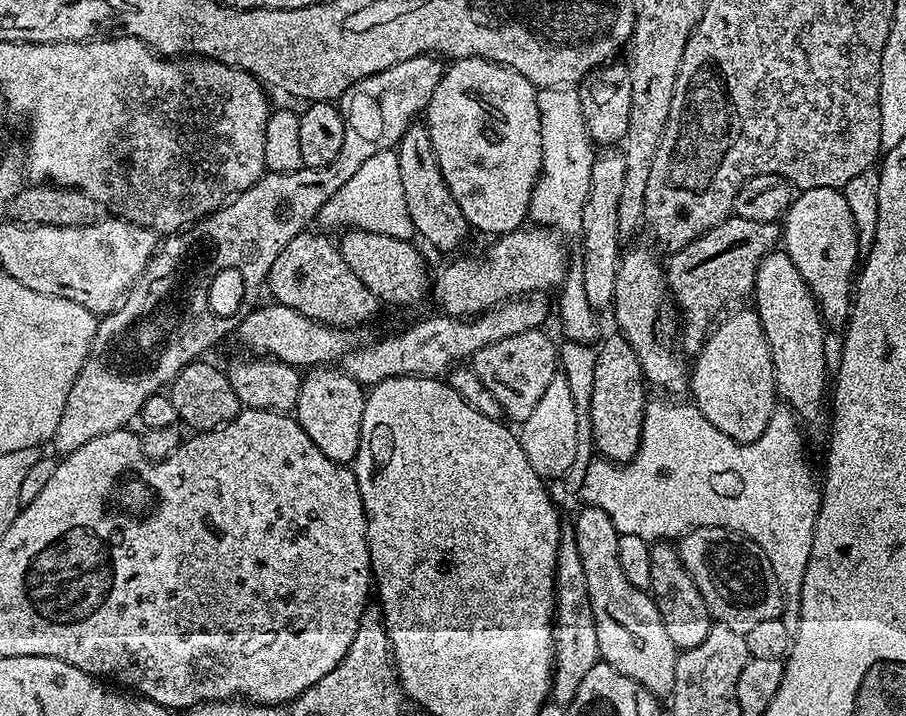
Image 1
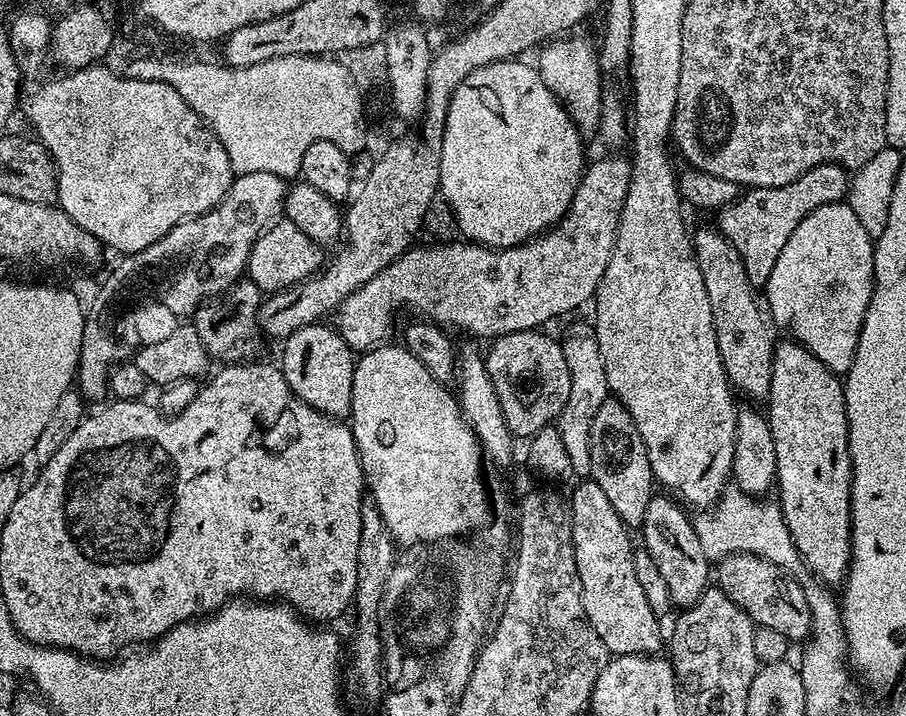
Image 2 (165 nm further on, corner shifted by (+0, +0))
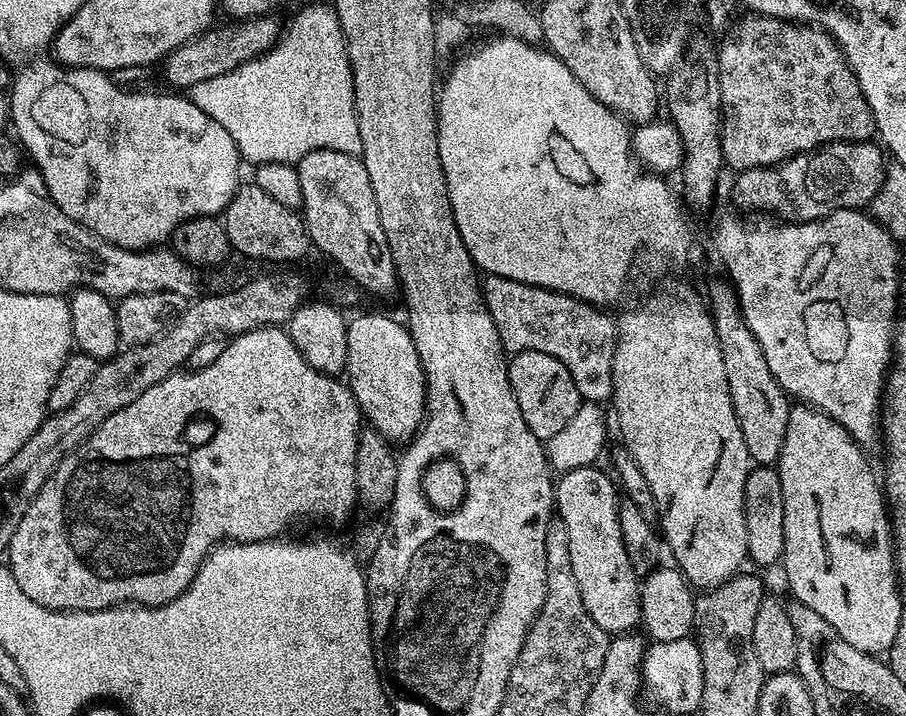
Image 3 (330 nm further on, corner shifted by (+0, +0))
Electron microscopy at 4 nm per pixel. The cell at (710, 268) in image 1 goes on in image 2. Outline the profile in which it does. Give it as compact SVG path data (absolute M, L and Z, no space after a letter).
M819 164L794 178L794 182L786 182L786 186L741 191L736 199L719 209L715 227L738 250L753 289L760 290L767 285L774 262L778 262L778 254L782 254L782 246L790 242L790 234L798 230L798 222L802 222L806 214L823 204L839 204L847 197L849 179L849 169L842 165Z

